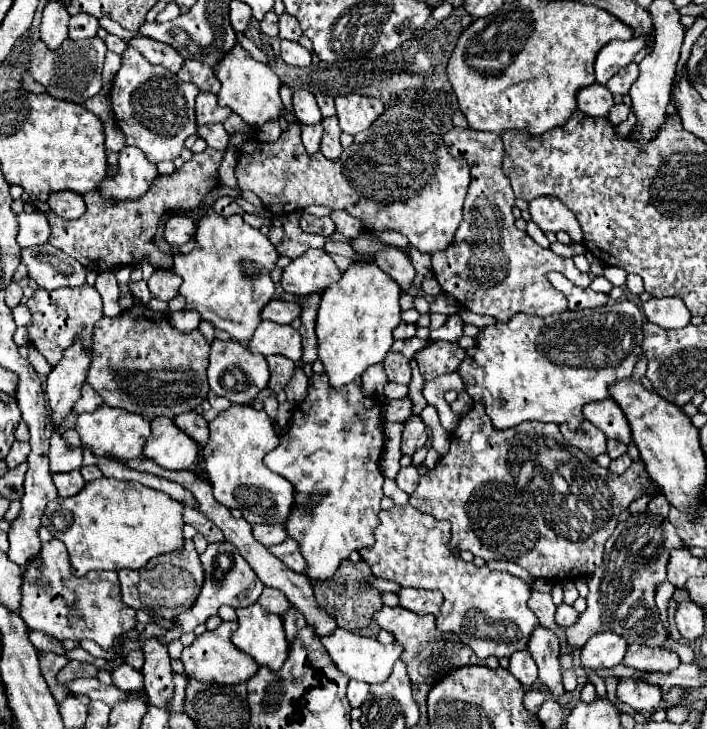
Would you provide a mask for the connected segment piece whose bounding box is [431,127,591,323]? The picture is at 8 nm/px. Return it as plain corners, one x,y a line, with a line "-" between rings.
453,127
443,141
453,157
467,159
471,167
471,185
465,197
463,221
455,231
455,241
441,253
431,253
433,275
441,289
455,297
465,309
479,315
491,315
501,323
507,323
515,313
547,317
567,311
565,297
551,287
547,273
559,271
577,287
589,287
591,279
575,267
573,259
543,249
525,231
515,227
515,217
511,213
515,195
501,169
501,137
495,133

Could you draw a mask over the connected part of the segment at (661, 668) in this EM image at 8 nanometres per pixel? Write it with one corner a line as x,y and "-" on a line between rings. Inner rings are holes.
633,643
627,647
627,653
623,657
623,665
633,667
637,671
671,673
673,669
677,669
679,657
675,651
669,651
669,649
655,649
655,647

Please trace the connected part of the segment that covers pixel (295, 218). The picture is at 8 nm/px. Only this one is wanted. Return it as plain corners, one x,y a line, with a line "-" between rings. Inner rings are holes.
295,211
295,213
287,213
283,217
283,239
275,245
277,253
283,255
283,257
289,257
289,259
297,259
301,257
307,249
311,247
323,247
327,241
331,241
333,237
323,237
323,235
307,235
299,229
299,217
301,217
301,211

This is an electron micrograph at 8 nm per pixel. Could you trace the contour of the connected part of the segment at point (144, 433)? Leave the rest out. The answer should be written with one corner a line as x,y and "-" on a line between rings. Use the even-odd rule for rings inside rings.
99,405
99,409
91,413
83,413
77,417
75,431
81,437
81,445
89,447
95,455
115,459
115,461
129,461
129,459
143,459
143,445
151,435
149,421
137,417
135,413
127,413
125,409
115,409
109,405

